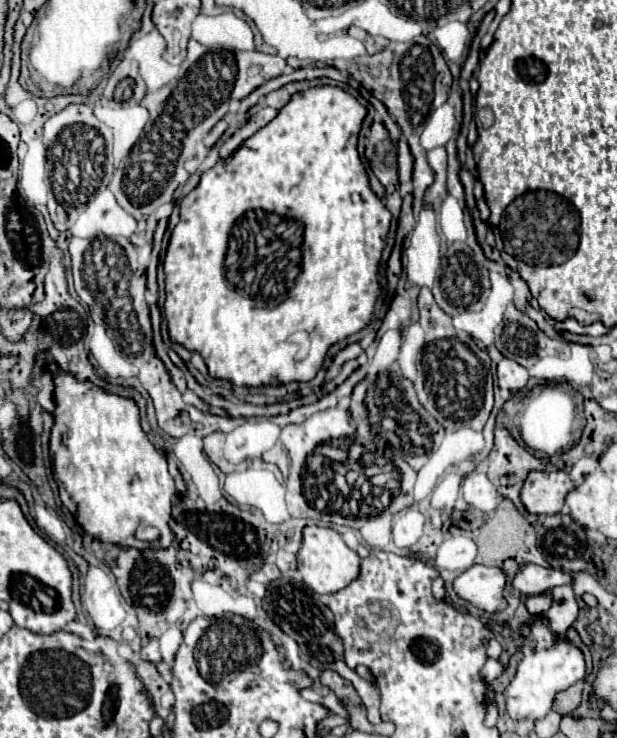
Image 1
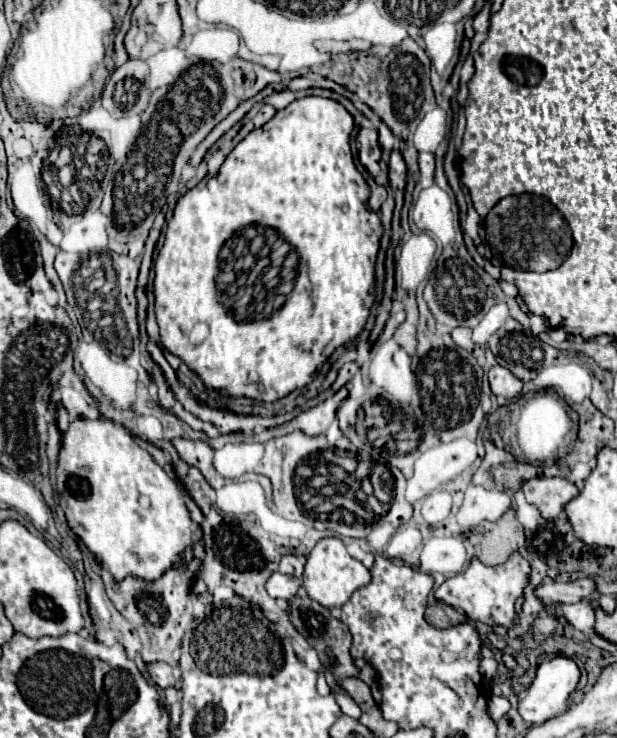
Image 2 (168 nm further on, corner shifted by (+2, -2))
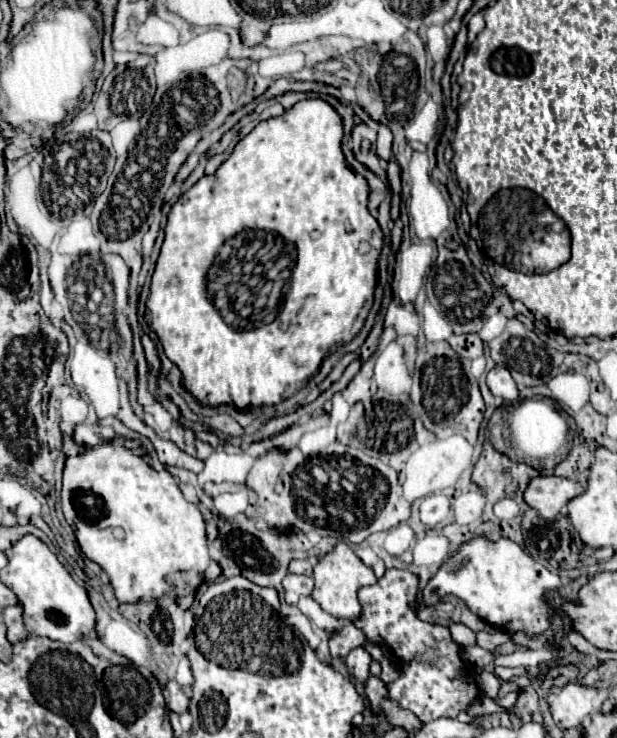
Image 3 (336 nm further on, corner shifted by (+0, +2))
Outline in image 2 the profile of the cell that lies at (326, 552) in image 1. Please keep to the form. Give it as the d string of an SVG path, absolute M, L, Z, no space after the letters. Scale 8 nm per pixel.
M333 536L323 538L315 544L315 548L311 550L311 554L307 558L305 572L303 572L303 586L305 586L307 594L327 608L331 608L331 606L341 608L351 598L351 594L357 588L365 586L369 580L371 580L369 570L359 560L351 558L345 550L345 544Z

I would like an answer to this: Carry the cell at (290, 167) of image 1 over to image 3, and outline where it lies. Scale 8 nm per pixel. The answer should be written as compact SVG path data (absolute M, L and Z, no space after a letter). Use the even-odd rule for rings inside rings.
M301 100L291 110L287 110L283 116L257 124L253 128L253 132L249 132L243 140L239 140L233 154L219 166L219 170L213 176L203 176L171 208L169 220L165 226L165 240L163 240L161 254L157 258L153 280L151 280L151 294L147 298L149 328L157 334L159 342L165 350L165 356L181 370L183 386L199 404L211 406L211 408L227 404L237 410L275 406L275 404L291 398L295 392L299 392L307 384L307 380L319 370L321 362L329 354L333 354L339 346L351 342L363 328L365 318L374 302L377 260L379 260L379 254L383 248L383 232L381 232L377 220L367 210L367 196L369 196L367 180L361 174L353 174L351 168L345 164L345 158L341 152L341 138L343 138L341 116L325 100ZM245 230L249 230L249 232L245 232ZM271 232L281 236L283 244L273 244ZM229 236L235 236L235 238L229 238ZM217 248L219 248L219 252L217 252ZM213 256L215 256L215 260L213 260ZM209 264L211 264L211 268L209 268ZM205 272L207 272L207 276L205 276ZM291 272L293 272L293 276L291 276ZM289 276L291 276L291 288L289 288ZM273 294L277 294L275 304L271 304ZM205 296L211 300L211 304L209 304L209 300L205 300ZM217 312L219 312L219 316L217 316ZM241 312L249 312L249 314L243 316Z

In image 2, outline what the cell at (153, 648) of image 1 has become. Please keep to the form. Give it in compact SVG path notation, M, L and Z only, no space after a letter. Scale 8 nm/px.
M147 662L147 672L151 676L151 680L159 686L159 688L167 688L175 684L173 678L173 668L165 662Z

